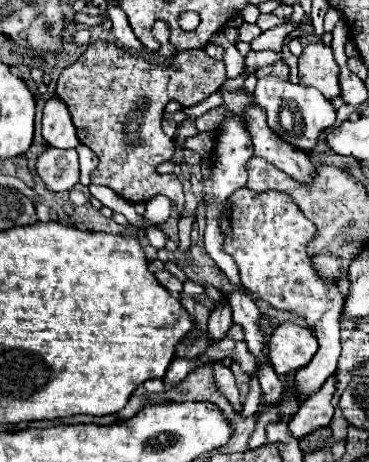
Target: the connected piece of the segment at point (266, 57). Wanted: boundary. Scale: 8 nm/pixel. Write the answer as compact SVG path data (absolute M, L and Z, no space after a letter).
M258 51L258 53L256 53L256 59L258 59L258 63L262 63L262 65L246 65L246 67L248 67L248 69L258 69L258 67L264 67L264 65L272 65L274 61L280 59L280 53L274 53L274 51Z

